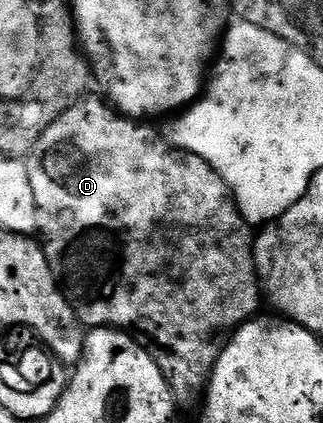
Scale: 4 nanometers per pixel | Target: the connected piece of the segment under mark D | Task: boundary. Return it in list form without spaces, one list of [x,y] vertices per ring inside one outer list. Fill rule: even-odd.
[[[85,95],[75,101],[38,139],[34,151],[27,158],[28,178],[30,187],[34,191],[34,203],[38,215],[38,233],[44,236],[42,248],[48,266],[52,268],[52,276],[56,278],[63,294],[72,306],[73,314],[81,326],[89,330],[119,329],[127,333],[141,345],[158,363],[166,383],[172,388],[177,406],[199,406],[204,400],[208,387],[208,380],[212,377],[214,367],[220,358],[220,352],[227,345],[229,337],[247,321],[253,320],[260,309],[262,301],[262,282],[256,271],[256,255],[254,252],[254,229],[248,220],[240,213],[236,198],[232,196],[228,185],[198,155],[178,149],[163,132],[155,129],[155,124],[145,123],[140,119],[125,117],[117,111],[107,100],[99,96]]]

